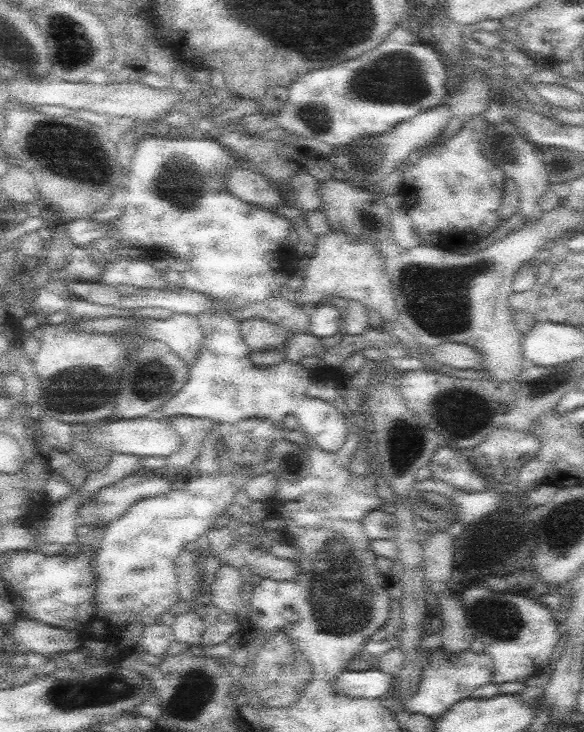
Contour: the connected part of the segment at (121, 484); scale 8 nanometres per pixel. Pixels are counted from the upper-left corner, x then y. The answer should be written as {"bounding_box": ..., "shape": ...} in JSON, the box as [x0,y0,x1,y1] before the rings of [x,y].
{"bounding_box":[77,472,171,528],"shape":[[[139,472],[139,474],[131,474],[123,480],[119,480],[117,484],[111,484],[103,490],[97,490],[89,500],[85,500],[79,510],[77,510],[77,526],[91,526],[91,528],[105,528],[109,522],[119,520],[135,502],[151,498],[151,496],[159,496],[159,494],[167,494],[171,492],[169,486],[169,478],[161,478],[155,474],[147,474],[147,472]]]}

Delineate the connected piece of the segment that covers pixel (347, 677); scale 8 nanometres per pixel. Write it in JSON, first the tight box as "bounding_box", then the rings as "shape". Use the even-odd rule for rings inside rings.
{"bounding_box":[333,670,395,700],"shape":[[[365,670],[365,672],[341,672],[333,680],[333,690],[339,696],[351,696],[361,700],[383,698],[393,688],[395,678],[381,670]]]}

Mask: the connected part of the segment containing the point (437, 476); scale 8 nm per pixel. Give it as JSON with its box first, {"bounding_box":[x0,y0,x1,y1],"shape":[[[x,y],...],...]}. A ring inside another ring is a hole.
{"bounding_box":[427,446,485,494],"shape":[[[441,446],[433,452],[427,468],[431,470],[431,480],[441,480],[451,488],[467,494],[483,492],[485,480],[475,464],[469,464],[457,450]]]}

